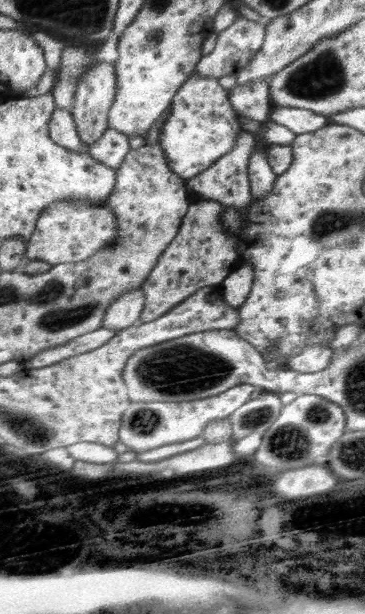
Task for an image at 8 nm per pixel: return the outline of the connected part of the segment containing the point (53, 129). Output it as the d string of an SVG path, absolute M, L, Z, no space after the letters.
M55 106L51 117L49 117L49 126L47 128L50 138L57 145L62 145L65 149L75 153L83 153L87 150L87 147L78 136L70 110Z

